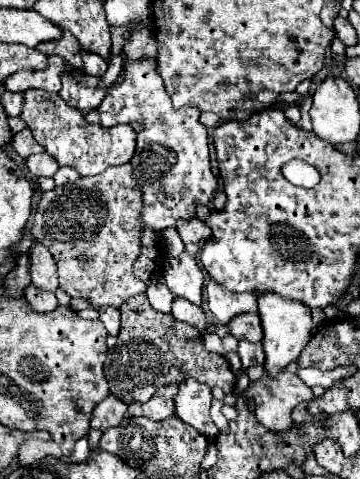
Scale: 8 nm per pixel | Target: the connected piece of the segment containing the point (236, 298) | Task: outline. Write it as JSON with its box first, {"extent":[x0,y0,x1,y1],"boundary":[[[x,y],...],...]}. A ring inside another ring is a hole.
{"extent":[206,278,258,324],"boundary":[[[212,278],[206,286],[206,294],[208,294],[210,312],[214,314],[214,318],[220,324],[228,324],[228,320],[232,316],[238,316],[244,312],[258,312],[256,294],[252,294],[252,292],[230,292]]]}

